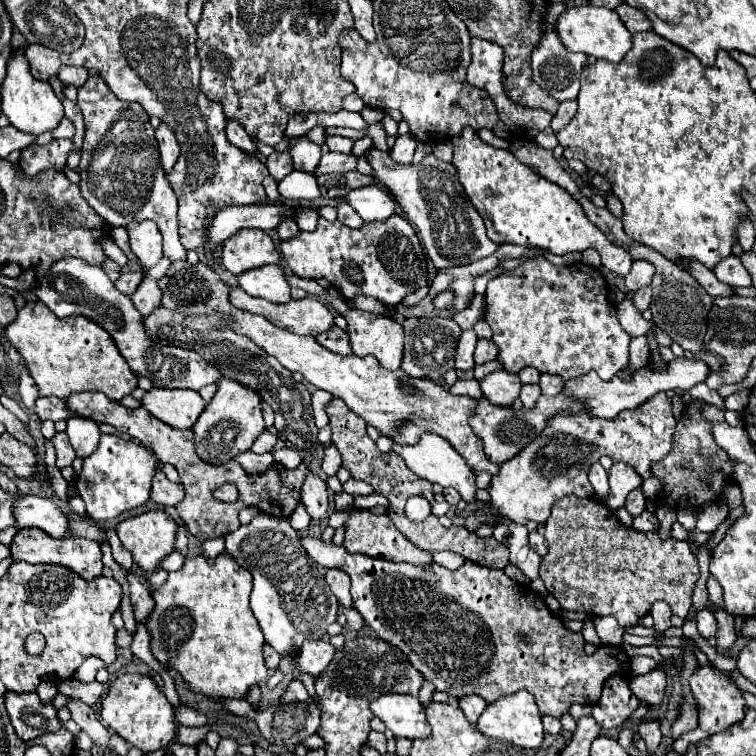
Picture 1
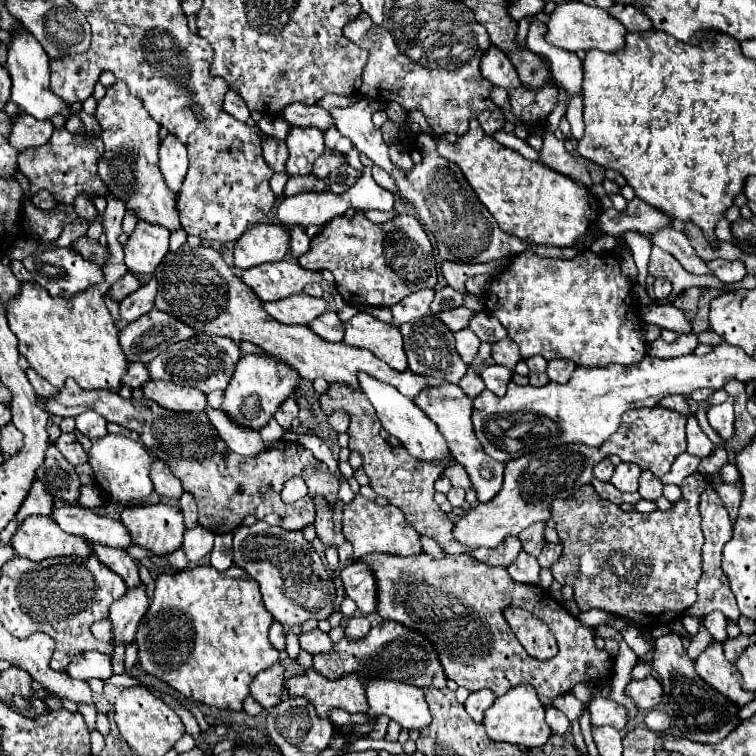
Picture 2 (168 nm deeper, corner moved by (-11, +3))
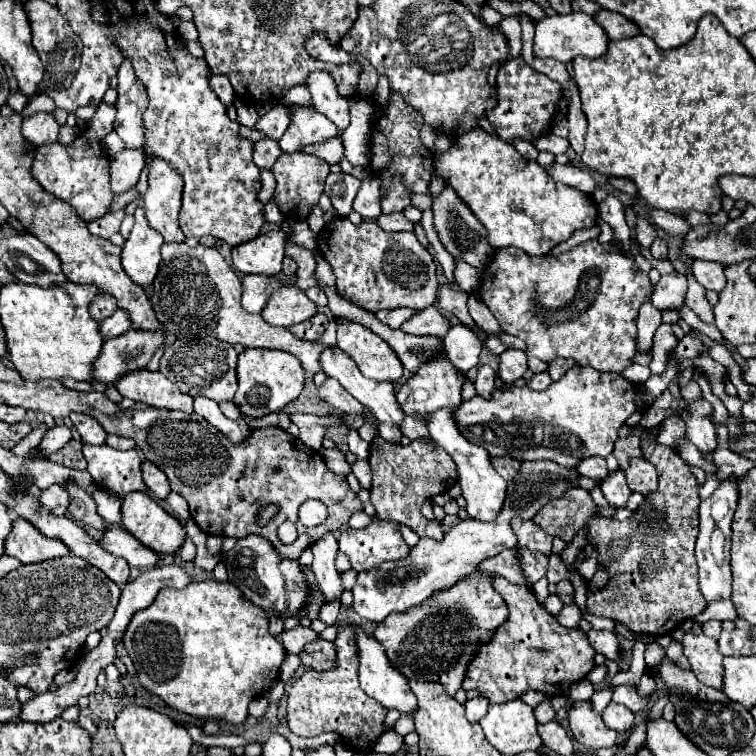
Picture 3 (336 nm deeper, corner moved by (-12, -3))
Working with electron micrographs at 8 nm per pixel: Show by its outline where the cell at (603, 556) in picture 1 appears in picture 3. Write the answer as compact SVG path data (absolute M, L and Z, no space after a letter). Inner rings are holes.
M648 446L644 454L648 454L648 462L652 462L658 470L660 492L652 494L652 500L646 498L644 506L632 518L610 520L600 514L588 490L572 488L568 490L568 494L564 494L564 498L556 502L548 502L536 514L534 522L542 526L544 531L551 536L560 536L568 544L580 530L586 530L588 542L598 550L598 562L600 566L606 568L610 580L604 588L598 588L598 590L588 588L588 600L586 600L588 614L622 622L634 634L672 634L684 620L698 616L706 608L706 602L704 598L700 598L700 590L696 582L698 568L696 568L696 556L694 556L694 544L696 544L696 534L698 534L696 510L700 506L698 480L688 470L686 462L678 454L672 454L672 450L664 450L664 446Z

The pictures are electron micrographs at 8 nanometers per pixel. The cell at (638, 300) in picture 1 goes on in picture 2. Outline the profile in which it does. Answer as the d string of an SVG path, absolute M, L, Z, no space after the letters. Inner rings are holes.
M657 278L653 284L653 292L655 292L657 300L667 300L671 296L671 290L673 290L673 286L667 278Z

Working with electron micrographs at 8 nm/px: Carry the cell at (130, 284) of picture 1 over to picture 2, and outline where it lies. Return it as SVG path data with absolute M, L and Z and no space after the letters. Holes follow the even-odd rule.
M127 272L121 280L117 280L117 282L109 288L109 290L111 290L111 298L115 298L115 300L123 300L127 294L135 292L139 286L141 286L139 280L137 280L131 272Z

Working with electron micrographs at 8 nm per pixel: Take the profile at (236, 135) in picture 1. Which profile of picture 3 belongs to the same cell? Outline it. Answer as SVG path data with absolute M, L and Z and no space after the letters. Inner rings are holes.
M210 76L210 84L212 84L212 90L216 92L216 96L224 102L224 106L234 106L236 94L234 94L234 88L232 88L232 84L230 84L228 78Z

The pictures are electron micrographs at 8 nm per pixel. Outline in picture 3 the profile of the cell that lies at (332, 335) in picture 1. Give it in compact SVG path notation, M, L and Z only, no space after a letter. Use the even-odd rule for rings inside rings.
M318 312L314 318L310 318L308 322L300 322L300 324L296 324L296 326L290 326L288 330L290 332L294 332L298 338L302 338L302 340L318 340L322 334L324 334L324 330L326 330L326 326L328 326L328 316L326 314L322 314L322 312Z

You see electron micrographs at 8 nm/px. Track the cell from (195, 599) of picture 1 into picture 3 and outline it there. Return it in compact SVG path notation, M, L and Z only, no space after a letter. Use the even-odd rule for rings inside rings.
M204 580L182 590L164 588L152 606L134 614L124 634L124 646L138 670L138 682L162 698L170 708L196 718L224 718L242 724L248 718L248 702L264 694L266 686L280 676L284 646L268 632L268 614L252 606L232 582Z

